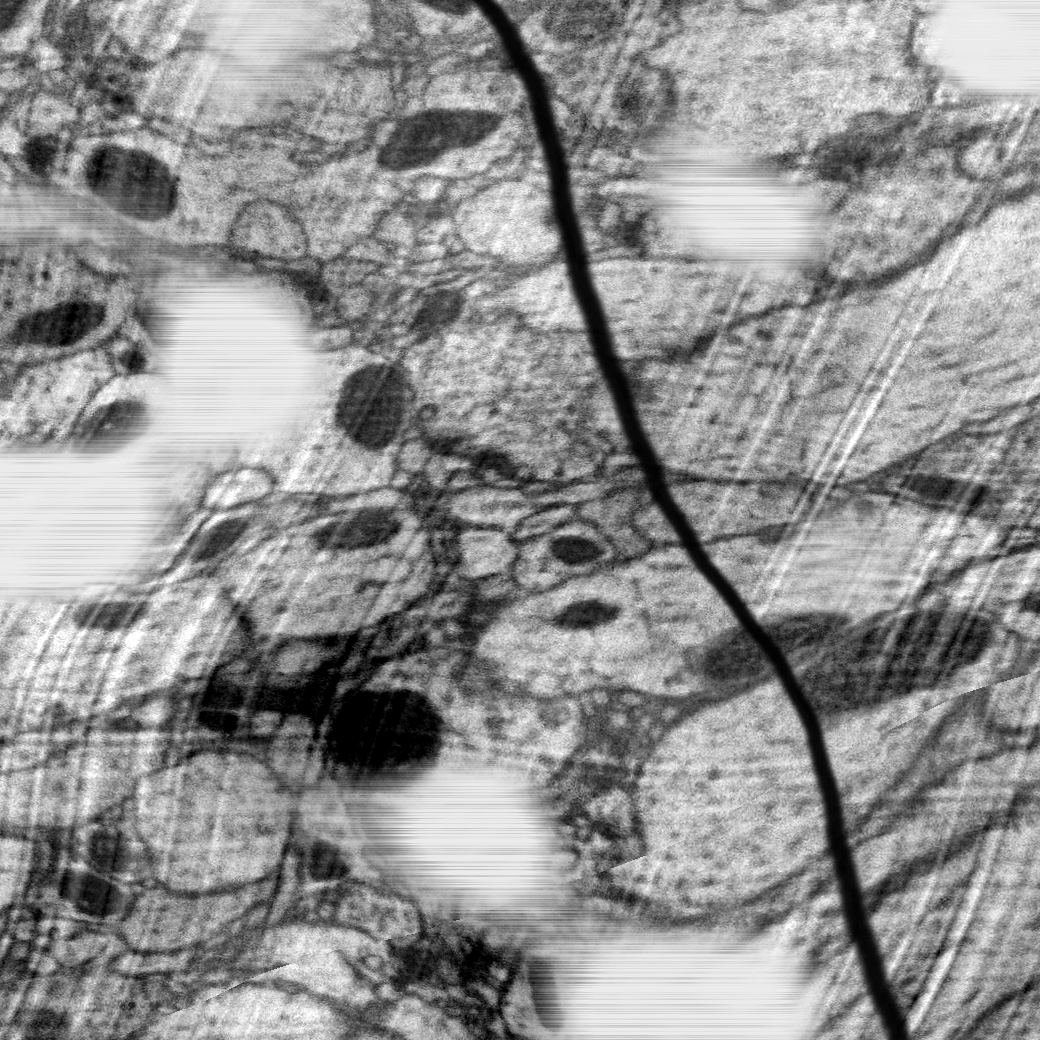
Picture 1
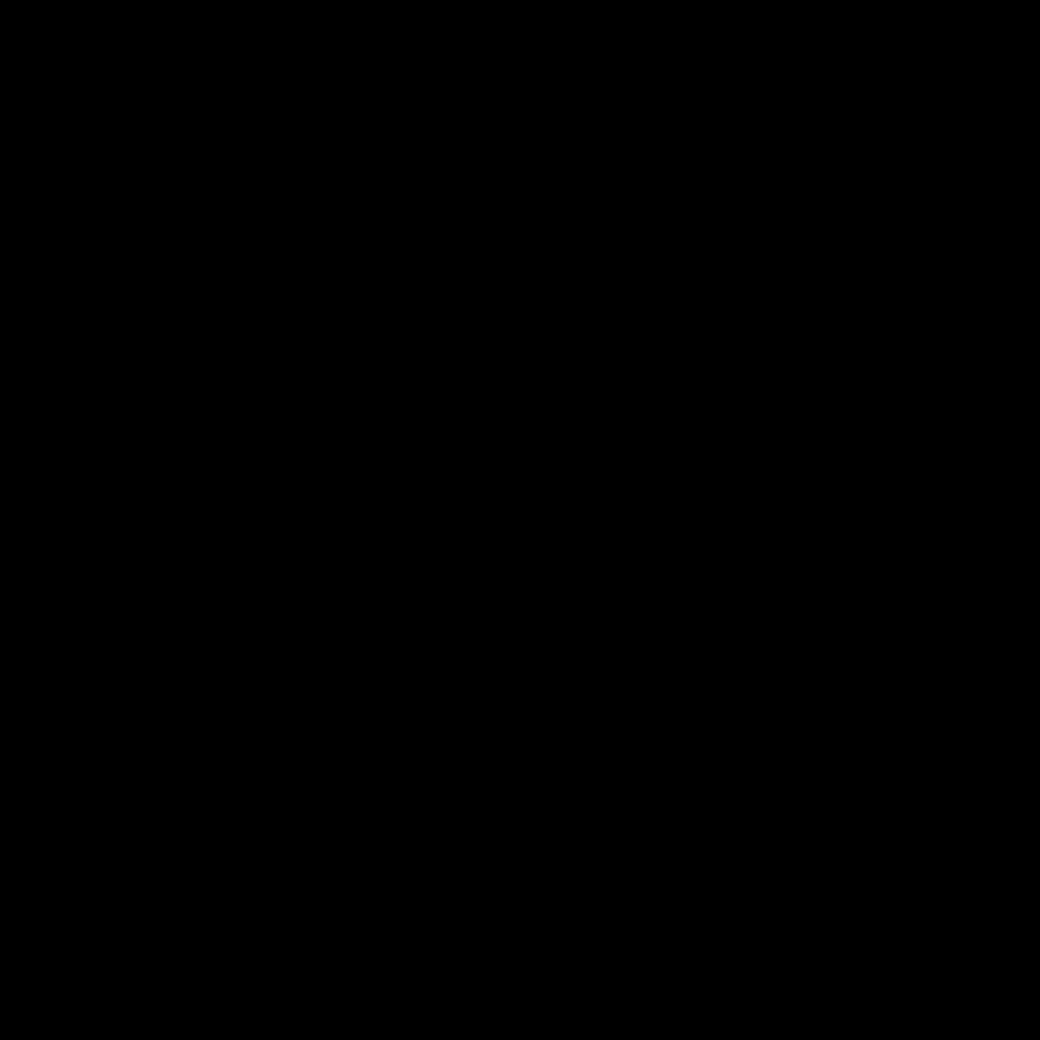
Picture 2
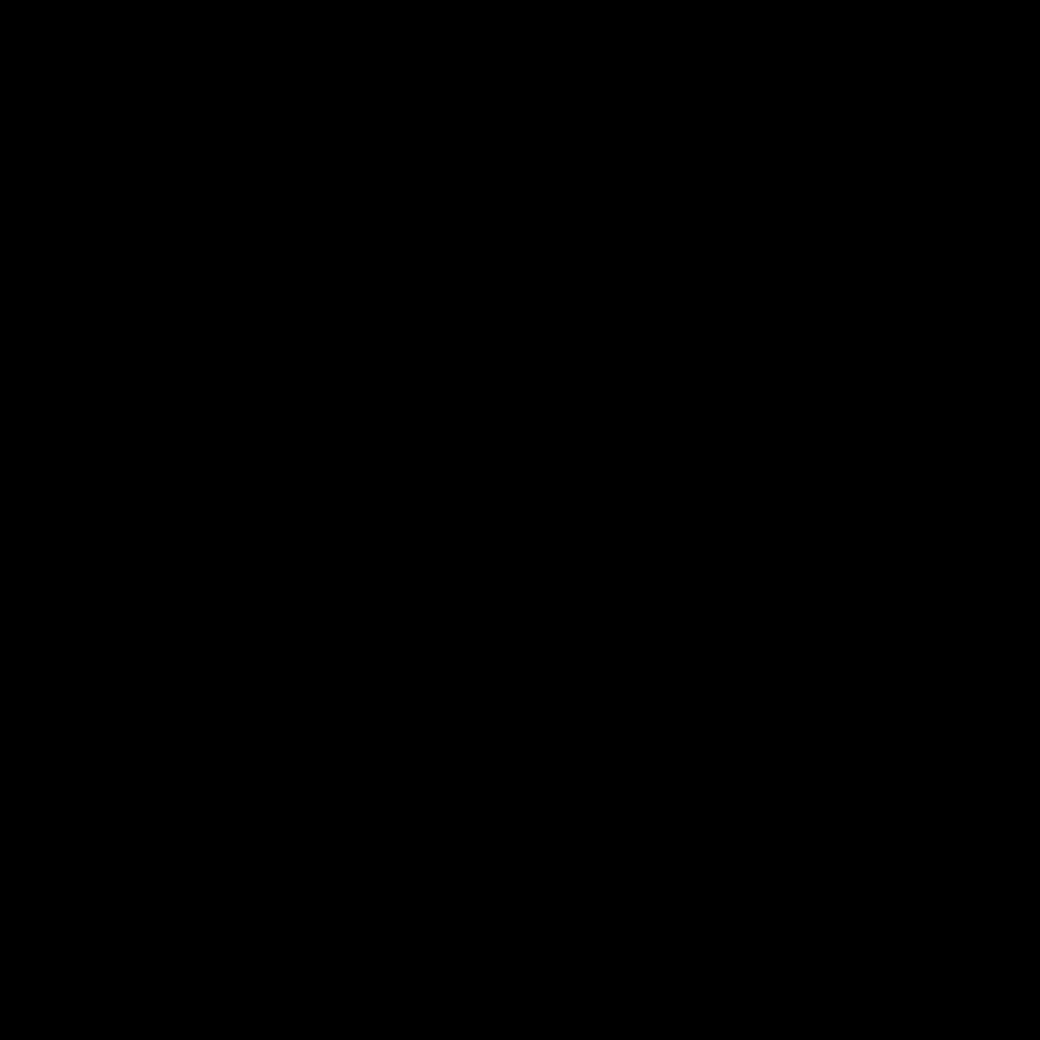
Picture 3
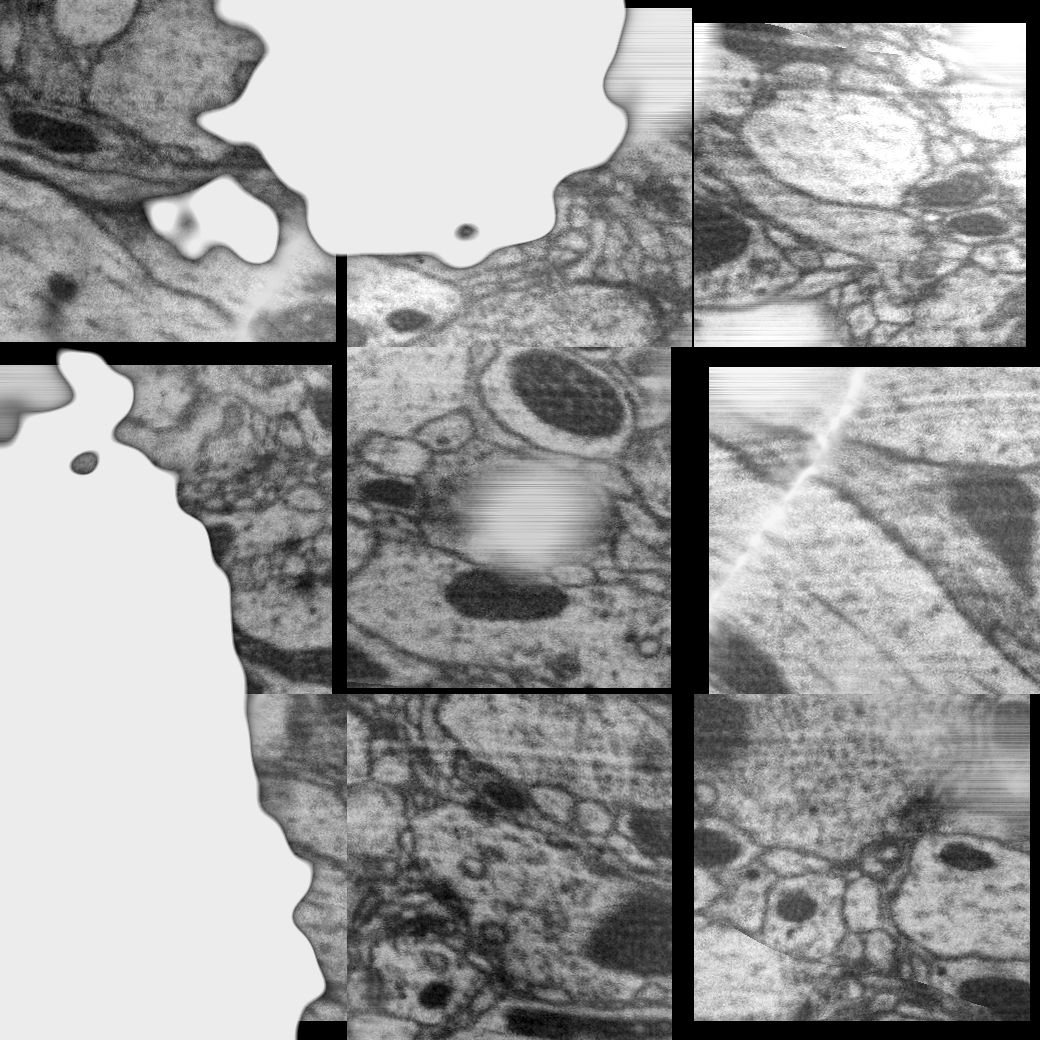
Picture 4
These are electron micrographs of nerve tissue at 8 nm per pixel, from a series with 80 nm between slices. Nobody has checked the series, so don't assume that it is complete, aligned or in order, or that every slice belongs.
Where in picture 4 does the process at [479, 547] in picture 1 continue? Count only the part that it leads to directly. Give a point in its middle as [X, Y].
[860, 904]

